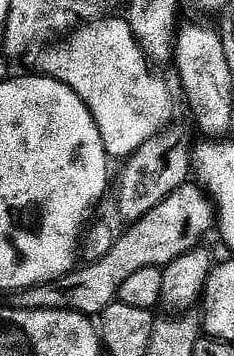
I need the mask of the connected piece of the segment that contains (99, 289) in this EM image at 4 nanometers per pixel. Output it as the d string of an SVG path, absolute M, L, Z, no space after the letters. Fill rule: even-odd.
M193 182L168 193L156 209L144 213L137 221L129 224L126 232L119 234L112 250L96 263L79 266L62 279L30 287L17 296L19 311L75 311L87 317L100 317L108 305L112 305L120 293L127 277L145 267L167 267L180 253L188 253L199 246L202 239L216 227L216 211L206 193Z

